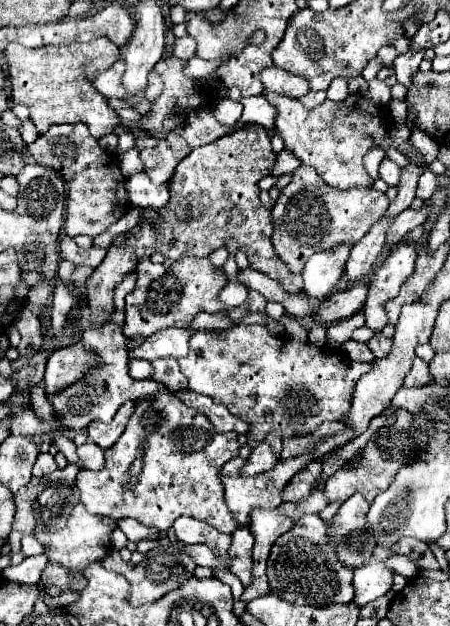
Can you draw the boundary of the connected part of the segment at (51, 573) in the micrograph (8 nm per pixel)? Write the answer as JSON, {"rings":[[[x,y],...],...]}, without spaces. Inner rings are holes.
{"rings":[[[50,563],[50,565],[46,567],[46,571],[44,571],[44,585],[56,585],[56,587],[60,587],[64,593],[72,591],[70,585],[68,585],[68,579],[70,579],[68,569],[62,567],[62,565],[58,565],[58,563]]]}

